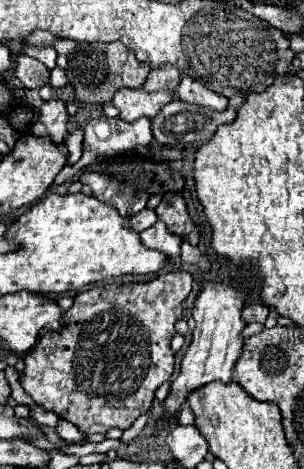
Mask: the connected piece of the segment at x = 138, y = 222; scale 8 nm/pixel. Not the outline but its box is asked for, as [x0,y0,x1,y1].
[129,209,157,233]

